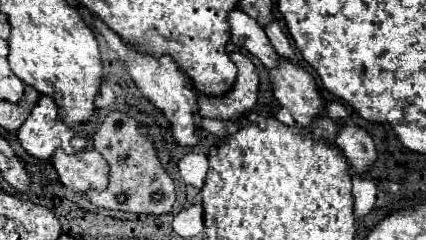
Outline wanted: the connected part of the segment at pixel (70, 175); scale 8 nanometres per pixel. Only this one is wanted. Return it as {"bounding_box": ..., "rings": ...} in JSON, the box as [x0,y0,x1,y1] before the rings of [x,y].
{"bounding_box":[51,148,107,192],"rings":[[[83,148],[73,154],[57,150],[51,158],[53,168],[61,184],[75,192],[87,192],[89,188],[103,190],[107,186],[107,162],[95,148]]]}

